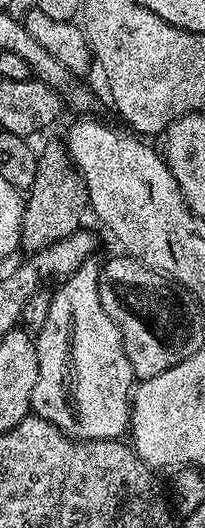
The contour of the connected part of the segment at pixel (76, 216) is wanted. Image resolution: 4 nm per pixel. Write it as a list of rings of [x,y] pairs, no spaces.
[[[65,143],[50,144],[38,152],[36,182],[32,182],[25,201],[21,247],[27,248],[27,253],[44,250],[83,227],[82,215],[87,215],[90,199],[84,178],[70,160]]]

